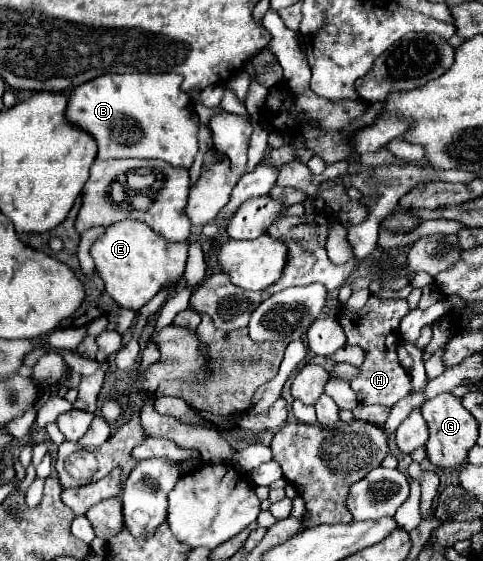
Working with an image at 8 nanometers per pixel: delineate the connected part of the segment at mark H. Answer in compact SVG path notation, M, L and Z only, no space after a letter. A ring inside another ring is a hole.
M370 297L370 301L356 313L344 309L344 303L338 303L334 307L338 313L338 323L342 325L346 333L346 345L358 345L364 351L364 363L358 367L358 375L350 381L358 403L362 405L384 405L392 407L402 397L410 393L410 375L404 371L404 367L398 361L396 347L400 343L400 321L404 315L410 313L410 307L406 299L380 299Z

